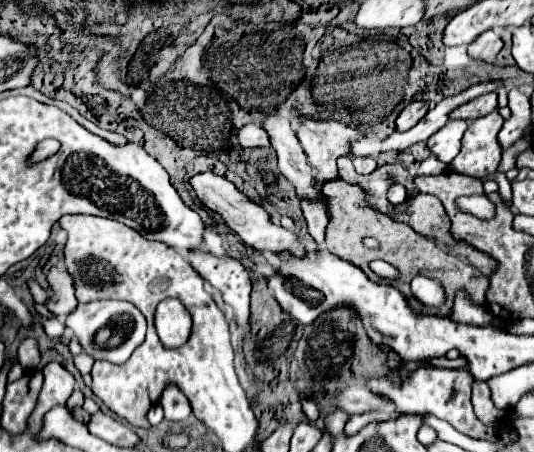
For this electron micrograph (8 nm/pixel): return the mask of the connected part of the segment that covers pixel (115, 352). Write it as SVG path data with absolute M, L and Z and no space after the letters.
M91 301L79 303L65 325L75 333L83 351L93 359L125 363L145 339L145 317L129 301Z

